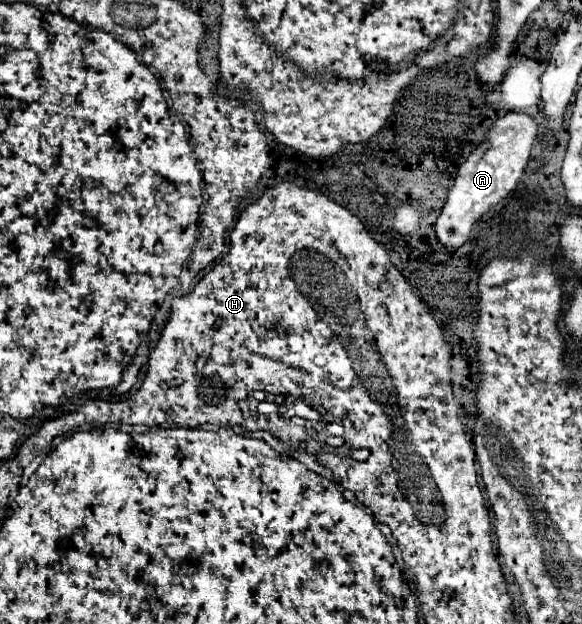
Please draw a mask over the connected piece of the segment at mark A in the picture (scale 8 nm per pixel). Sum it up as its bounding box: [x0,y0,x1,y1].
[435,113,539,255]

